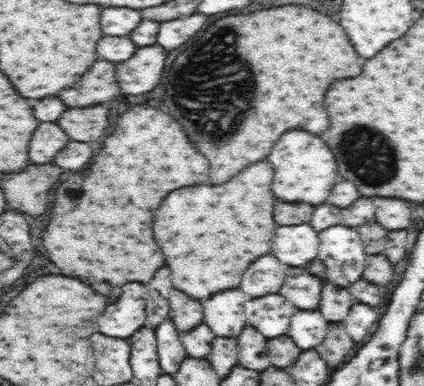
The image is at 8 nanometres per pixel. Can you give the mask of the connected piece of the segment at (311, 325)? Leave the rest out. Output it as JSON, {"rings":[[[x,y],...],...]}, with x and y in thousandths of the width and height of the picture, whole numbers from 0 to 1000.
{"rings":[[[705,803],[689,824],[682,870],[710,907],[733,907],[762,886],[776,839],[748,803]]]}

